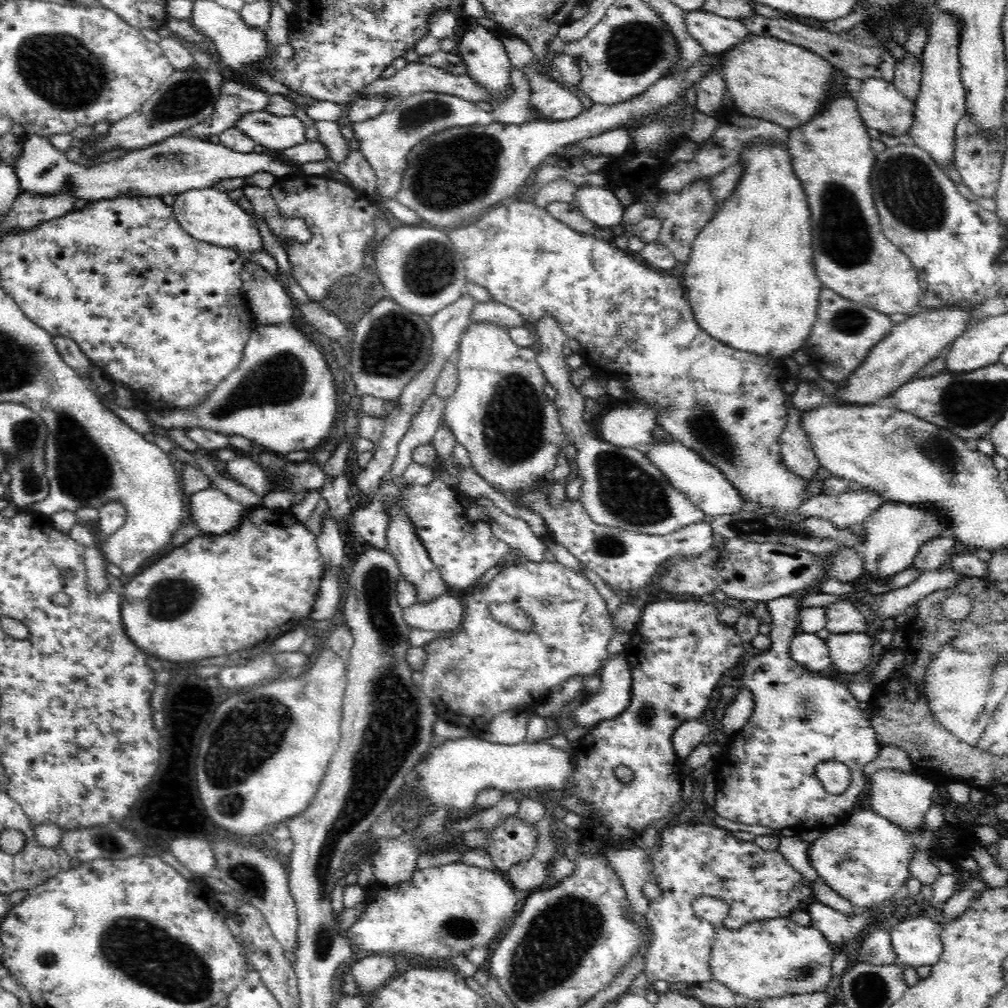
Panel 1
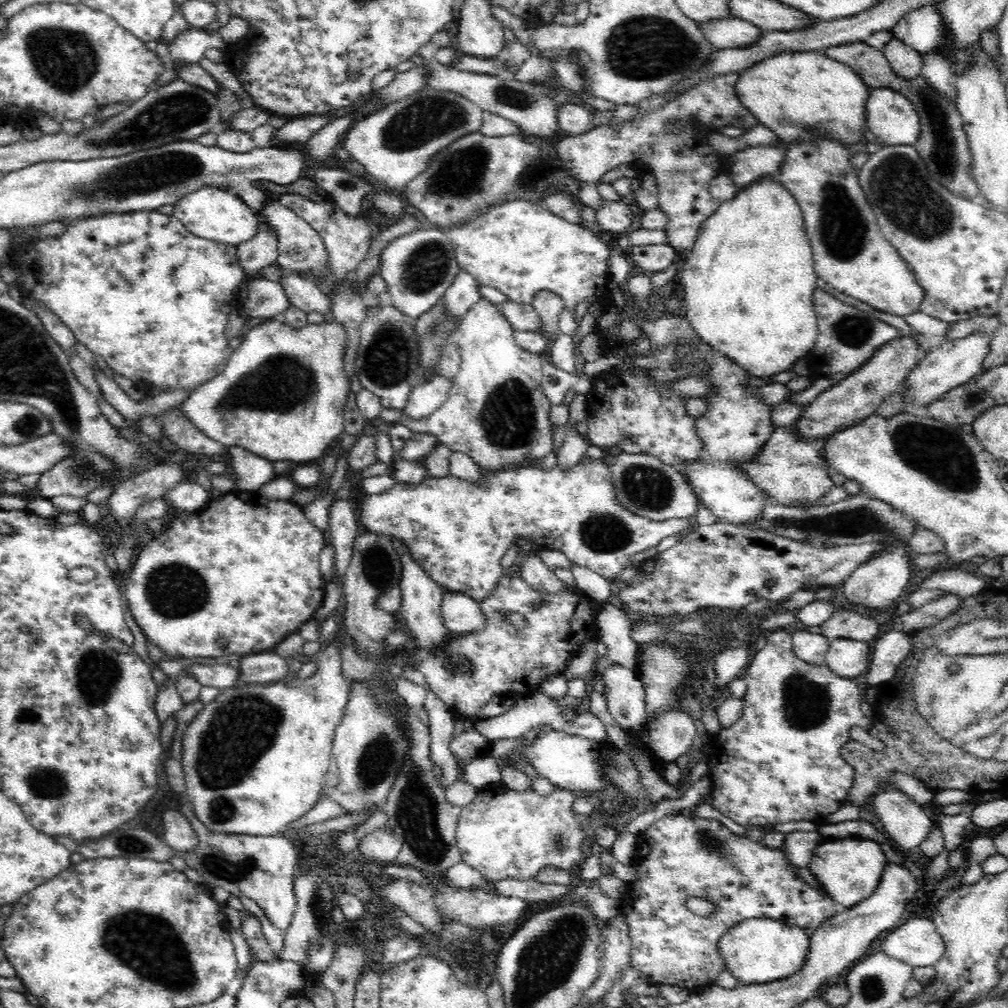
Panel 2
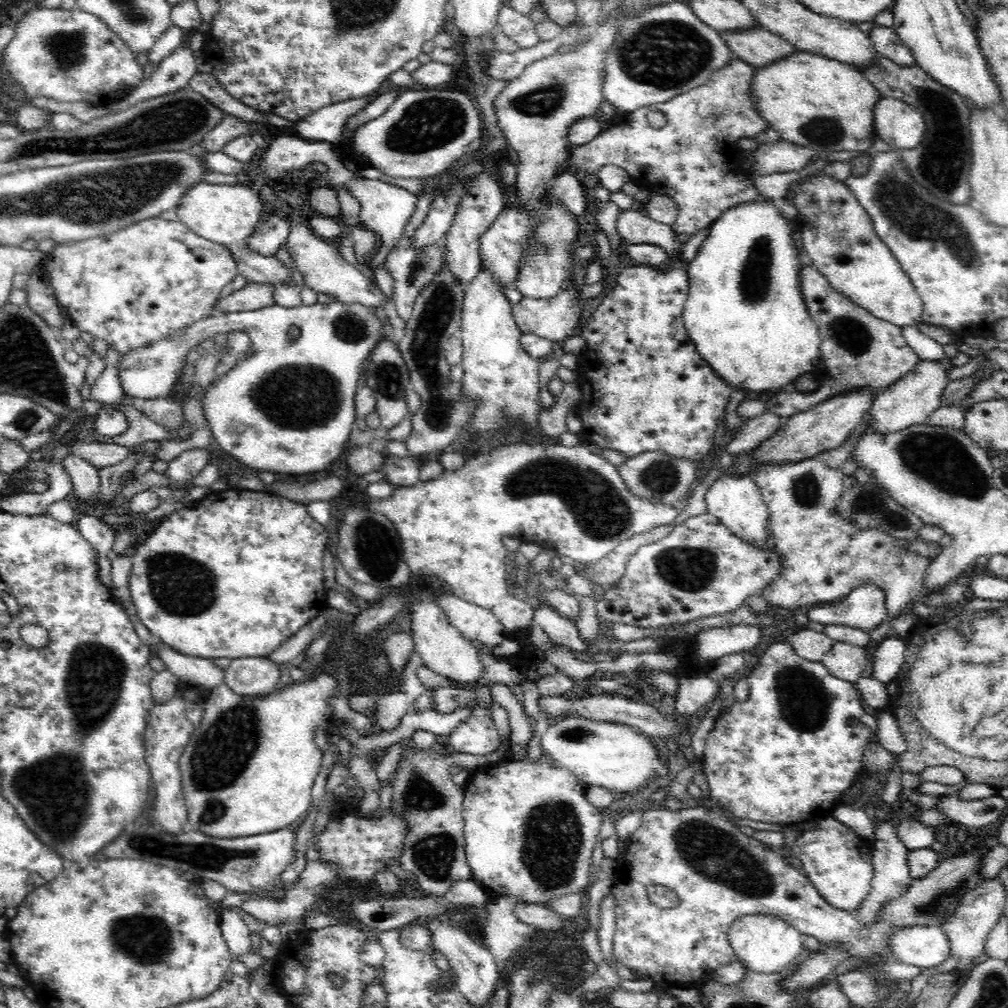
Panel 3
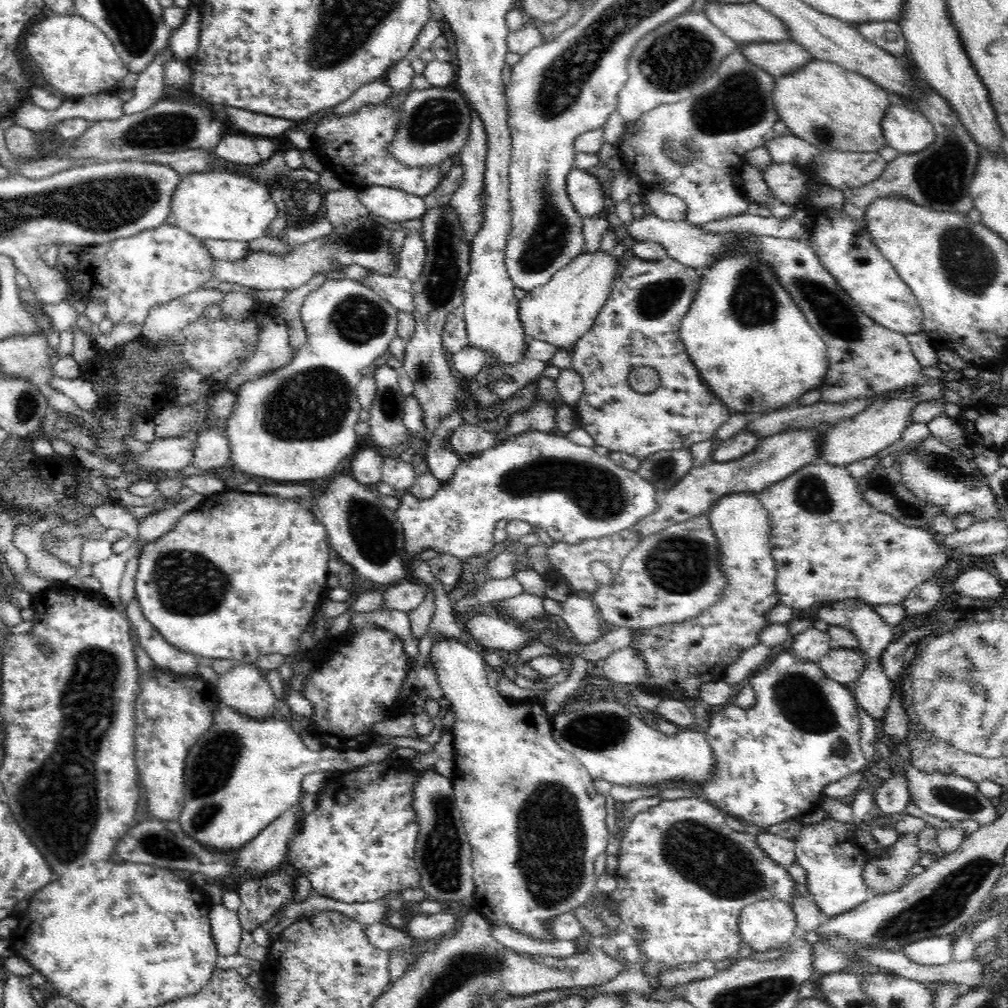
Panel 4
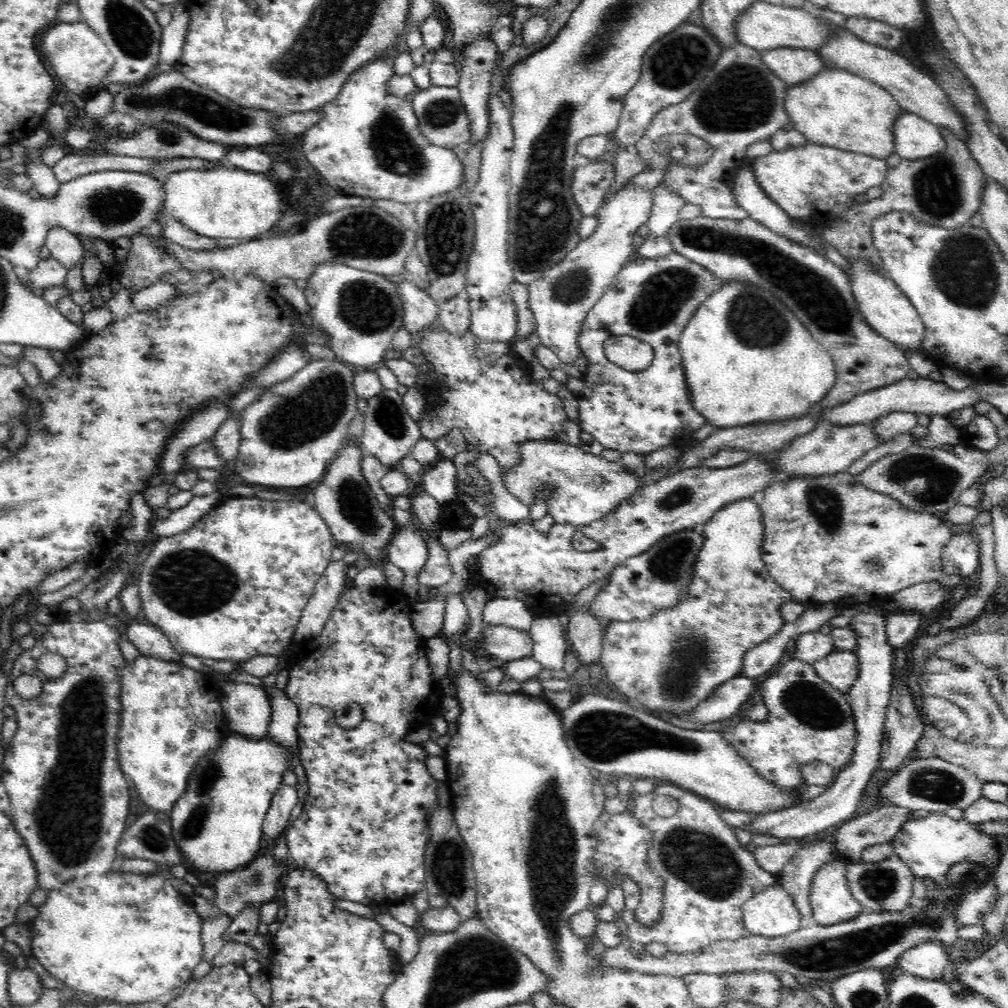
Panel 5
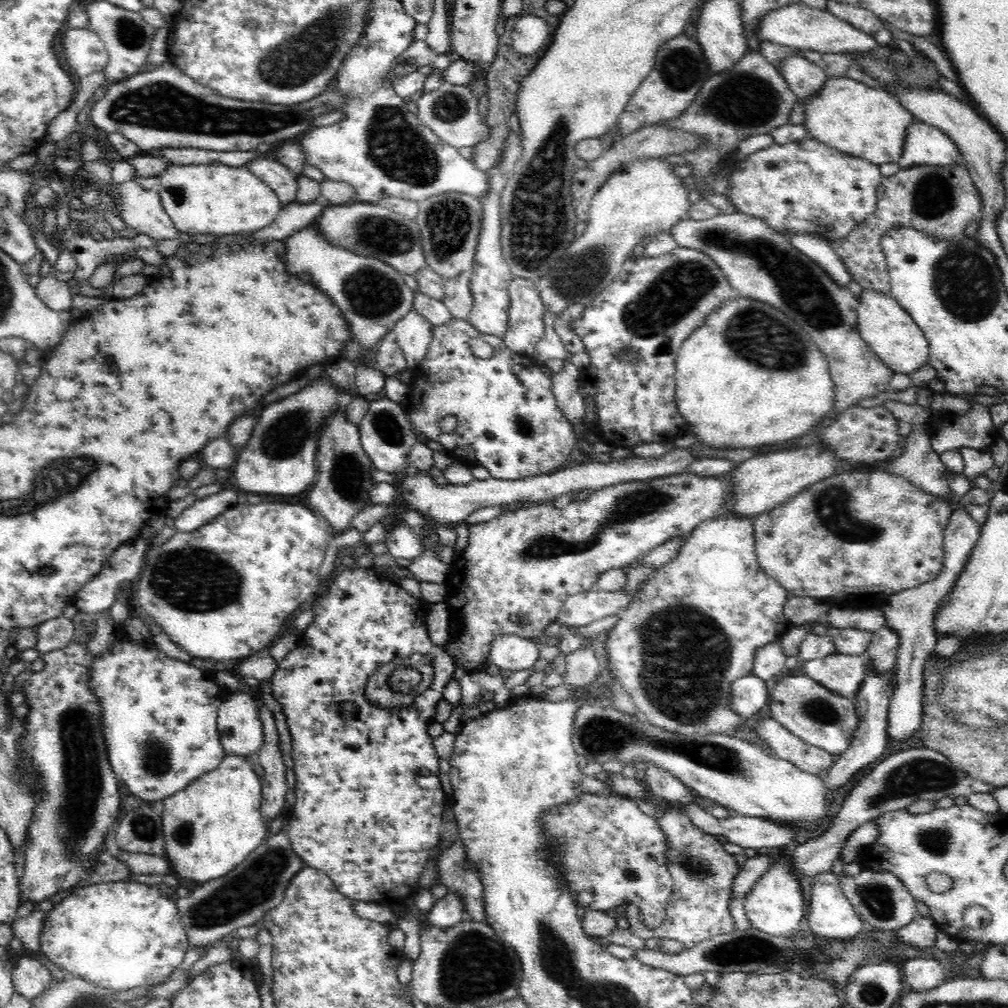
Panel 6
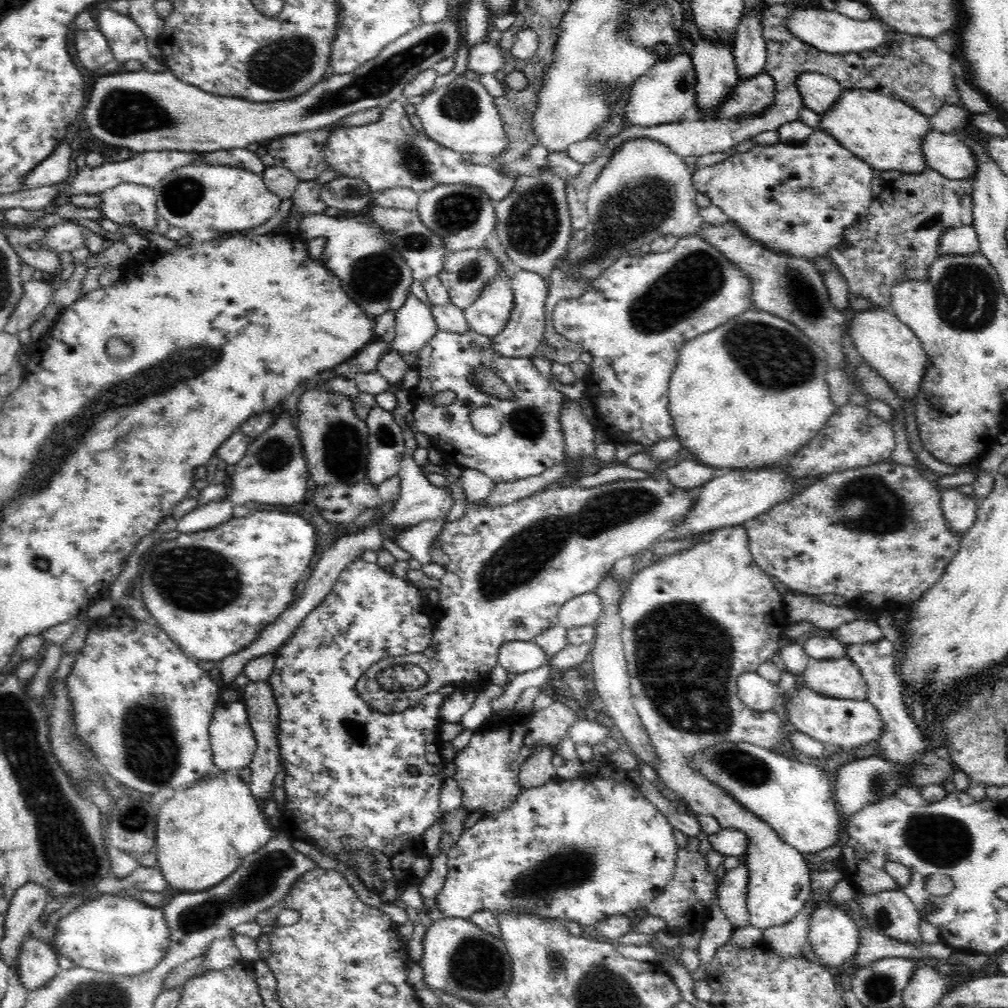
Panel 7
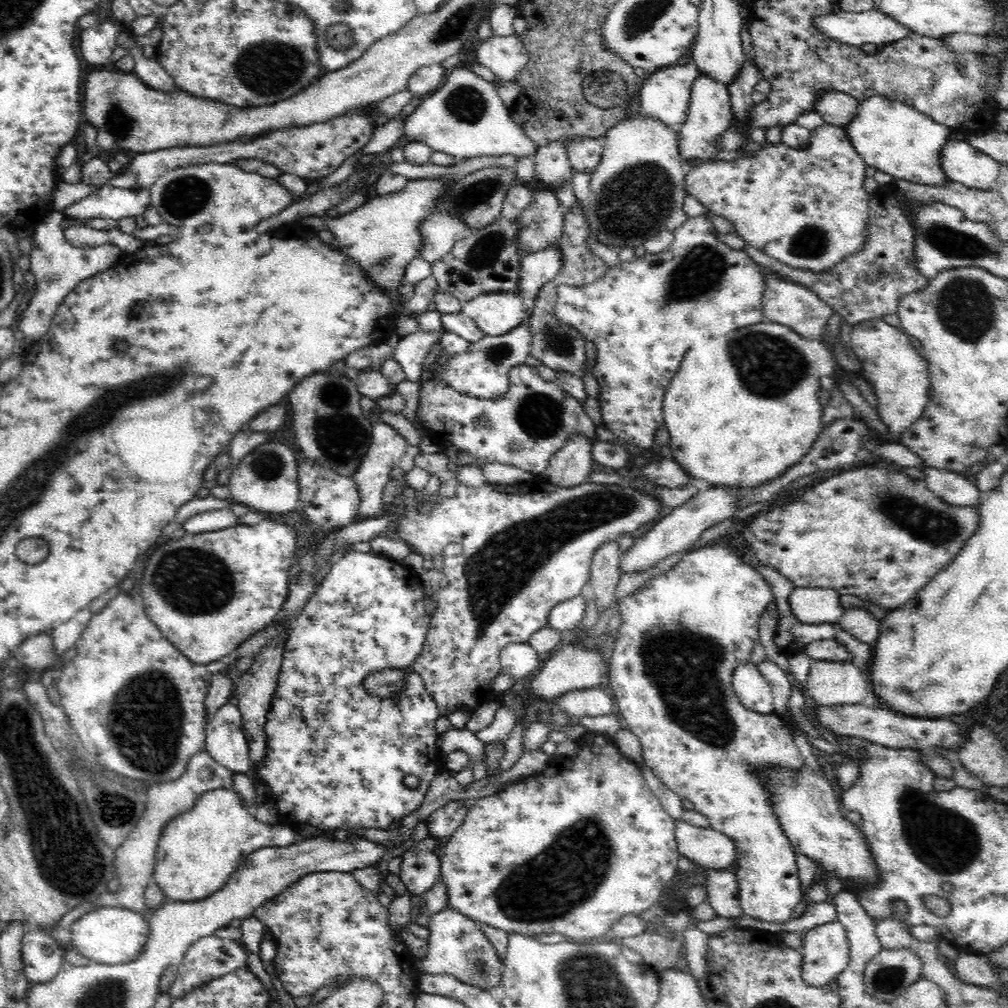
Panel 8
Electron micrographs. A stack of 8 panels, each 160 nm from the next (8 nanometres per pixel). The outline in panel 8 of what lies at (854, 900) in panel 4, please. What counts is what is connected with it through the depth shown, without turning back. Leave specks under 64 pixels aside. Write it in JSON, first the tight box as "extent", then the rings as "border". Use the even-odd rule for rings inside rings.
{"extent":[803,920,851,986],"border":[[[838,920],[816,926],[803,934],[803,979],[812,986],[826,986],[838,978],[851,960],[850,942]]]}

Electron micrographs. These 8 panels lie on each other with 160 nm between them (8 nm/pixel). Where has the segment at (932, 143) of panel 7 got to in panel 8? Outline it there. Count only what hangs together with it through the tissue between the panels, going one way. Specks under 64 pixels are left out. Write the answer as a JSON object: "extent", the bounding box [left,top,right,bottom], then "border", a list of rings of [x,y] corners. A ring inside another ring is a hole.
{"extent":[940,139,1000,190],"border":[[[948,139],[940,153],[942,170],[950,181],[982,190],[996,182],[1000,164],[965,140]]]}

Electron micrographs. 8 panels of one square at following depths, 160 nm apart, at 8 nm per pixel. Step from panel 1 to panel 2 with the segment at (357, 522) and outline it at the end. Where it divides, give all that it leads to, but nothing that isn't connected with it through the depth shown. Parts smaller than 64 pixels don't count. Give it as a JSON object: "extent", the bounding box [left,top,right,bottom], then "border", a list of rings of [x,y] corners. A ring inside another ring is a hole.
{"extent":[360,456,692,604],"border":[[[584,456],[583,460],[572,470],[560,469],[558,466],[552,470],[545,470],[541,466],[541,463],[538,463],[531,466],[514,467],[511,470],[489,472],[488,475],[485,475],[484,483],[470,483],[456,476],[451,476],[450,474],[445,478],[428,477],[420,483],[406,484],[397,482],[395,486],[392,486],[390,490],[383,494],[368,495],[366,497],[364,502],[362,502],[362,509],[360,510],[360,522],[362,522],[364,528],[370,532],[375,532],[380,536],[399,538],[404,542],[404,545],[409,548],[409,554],[414,558],[414,561],[418,562],[434,581],[452,593],[464,593],[470,596],[474,601],[478,601],[479,604],[493,593],[498,581],[509,572],[502,568],[500,562],[502,558],[506,556],[506,552],[508,552],[510,545],[513,544],[513,540],[516,537],[536,541],[536,544],[540,545],[540,548],[558,550],[577,566],[584,566],[596,572],[596,574],[600,574],[600,576],[603,576],[606,580],[612,581],[616,580],[616,574],[620,574],[620,572],[629,566],[629,559],[632,559],[634,555],[650,551],[651,548],[658,546],[658,544],[660,544],[664,538],[668,538],[668,536],[678,534],[681,538],[692,530],[692,524],[690,524],[690,520],[686,518],[668,518],[668,520],[662,520],[662,522],[660,522],[644,518],[643,516],[636,516],[628,512],[616,501],[616,491],[614,491],[614,487],[612,487],[612,475],[608,467],[606,467],[604,460],[599,459],[593,462],[586,456]]]}

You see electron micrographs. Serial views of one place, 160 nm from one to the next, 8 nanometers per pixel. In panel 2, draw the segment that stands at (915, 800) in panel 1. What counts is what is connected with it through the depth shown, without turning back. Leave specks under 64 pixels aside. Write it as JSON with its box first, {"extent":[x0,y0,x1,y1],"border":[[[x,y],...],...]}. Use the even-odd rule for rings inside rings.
{"extent":[870,788,934,851],"border":[[[884,788],[874,794],[870,801],[877,819],[902,848],[916,851],[934,826],[932,818],[926,814],[921,804],[904,794],[902,789]]]}

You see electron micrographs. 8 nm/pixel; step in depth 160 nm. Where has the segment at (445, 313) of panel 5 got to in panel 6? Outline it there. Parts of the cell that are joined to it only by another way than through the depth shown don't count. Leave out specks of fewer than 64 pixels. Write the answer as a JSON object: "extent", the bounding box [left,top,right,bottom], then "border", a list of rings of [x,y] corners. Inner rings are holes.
{"extent":[442,268,473,320],"border":[[[472,268],[456,276],[445,280],[445,295],[442,302],[456,320],[467,320],[473,307],[473,296],[471,293]]]}

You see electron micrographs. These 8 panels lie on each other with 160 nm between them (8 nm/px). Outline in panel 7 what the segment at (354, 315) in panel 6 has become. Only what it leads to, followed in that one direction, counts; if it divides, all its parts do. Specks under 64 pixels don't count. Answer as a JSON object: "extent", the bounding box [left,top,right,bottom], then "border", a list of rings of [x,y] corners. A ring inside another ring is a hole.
{"extent":[293,212,413,320],"border":[[[359,212],[349,213],[344,217],[312,214],[299,223],[293,238],[308,244],[310,240],[320,236],[326,238],[326,243],[319,260],[338,277],[346,294],[356,306],[360,306],[368,318],[376,320],[384,312],[394,312],[402,308],[410,296],[413,272],[405,260],[394,252],[391,243],[383,238],[379,226],[370,223]]]}

